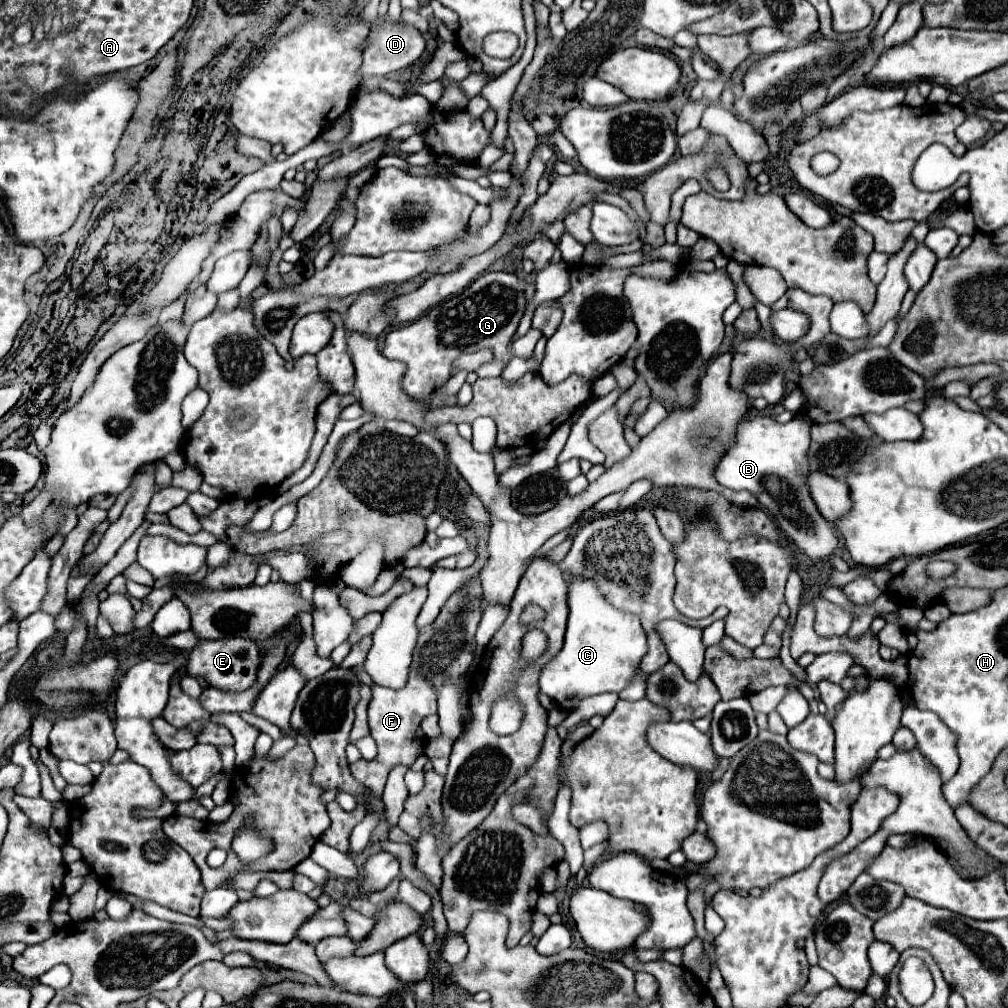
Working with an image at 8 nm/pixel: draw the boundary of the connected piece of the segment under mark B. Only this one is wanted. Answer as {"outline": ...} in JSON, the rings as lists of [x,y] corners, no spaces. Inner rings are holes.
{"outline":[[[767,416],[745,420],[737,426],[735,442],[727,448],[715,468],[715,480],[731,490],[747,490],[753,496],[763,494],[763,506],[779,520],[779,528],[813,560],[827,558],[839,546],[831,524],[817,512],[809,488],[805,484],[809,466],[809,426],[793,418],[787,424],[777,424]]]}

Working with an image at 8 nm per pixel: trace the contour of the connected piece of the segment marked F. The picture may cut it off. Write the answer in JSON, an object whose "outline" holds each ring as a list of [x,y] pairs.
{"outline":[[[411,666],[405,688],[391,690],[379,684],[371,686],[371,702],[367,714],[371,736],[377,742],[377,756],[373,760],[359,760],[355,764],[349,764],[349,770],[353,778],[359,784],[363,784],[363,788],[371,798],[381,798],[389,770],[397,764],[413,766],[413,762],[419,758],[421,748],[427,742],[427,736],[423,734],[419,724],[425,716],[437,714],[437,694],[433,684],[429,684],[429,680],[425,680],[425,676],[421,676],[421,672],[417,672],[417,668]]]}

